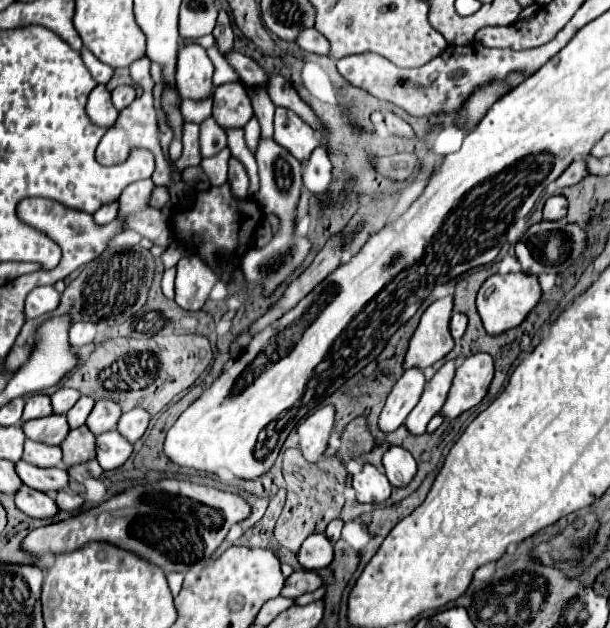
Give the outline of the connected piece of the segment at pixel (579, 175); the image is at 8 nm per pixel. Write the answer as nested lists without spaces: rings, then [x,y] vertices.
[[[580,159],[580,161],[574,161],[572,167],[568,167],[568,171],[564,171],[556,185],[562,189],[562,187],[572,187],[576,183],[580,183],[580,179],[588,177],[588,167],[586,167],[586,159]]]

